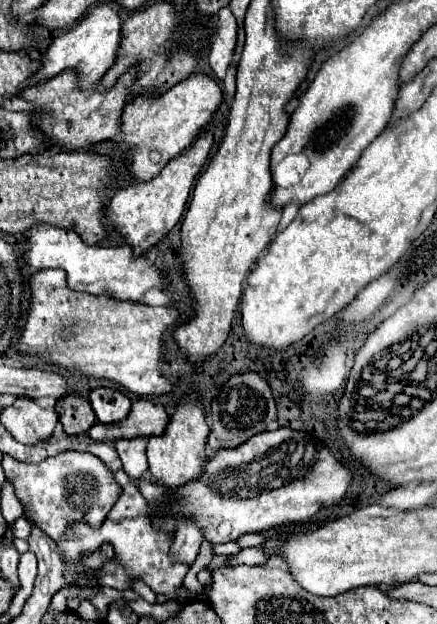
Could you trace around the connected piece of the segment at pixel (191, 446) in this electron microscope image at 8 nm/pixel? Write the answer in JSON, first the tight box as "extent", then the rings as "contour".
{"extent":[147,399,209,487],"contour":[[[187,399],[177,405],[175,413],[171,415],[171,421],[161,437],[151,437],[147,443],[147,459],[149,459],[149,471],[155,479],[155,483],[163,487],[183,487],[203,475],[205,463],[207,463],[207,437],[209,427],[203,417],[203,407],[197,399]]]}

